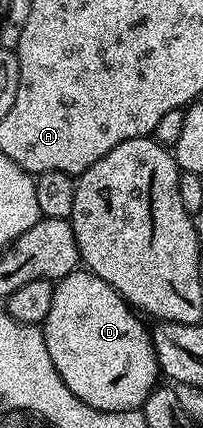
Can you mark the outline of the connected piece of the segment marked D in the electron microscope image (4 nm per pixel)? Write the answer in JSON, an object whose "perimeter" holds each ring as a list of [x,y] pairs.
{"perimeter":[[[83,267],[61,277],[55,286],[50,315],[46,315],[42,328],[46,351],[50,351],[50,359],[66,387],[98,411],[140,409],[157,388],[156,377],[161,376],[149,326],[139,321],[132,306],[110,283]]]}

